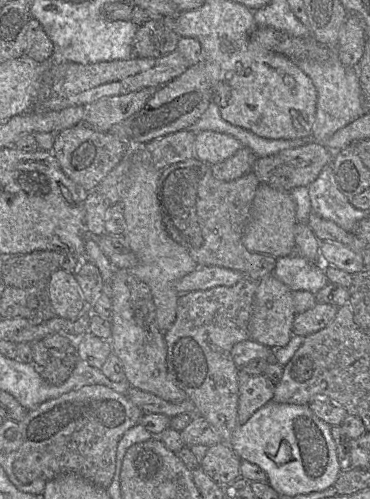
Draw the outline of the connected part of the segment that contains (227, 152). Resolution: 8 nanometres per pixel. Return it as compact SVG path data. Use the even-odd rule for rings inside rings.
M215 131L197 133L195 157L209 165L221 163L234 156L245 146L231 135Z

